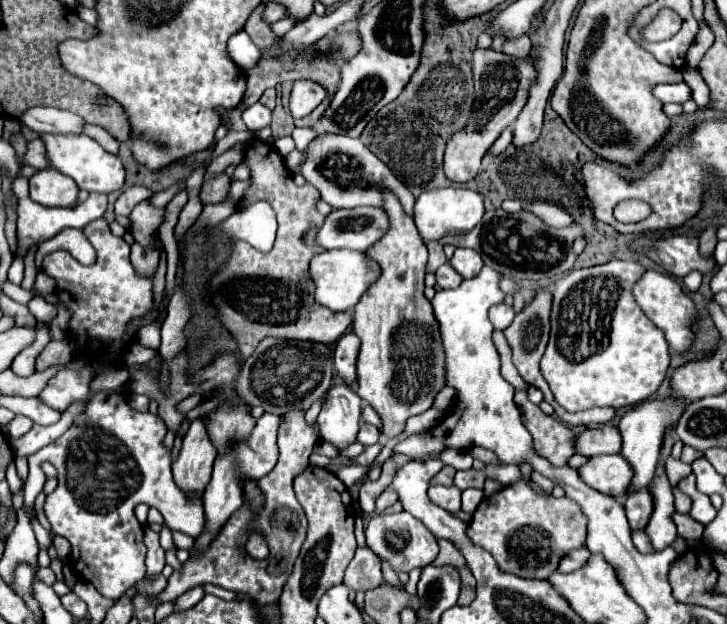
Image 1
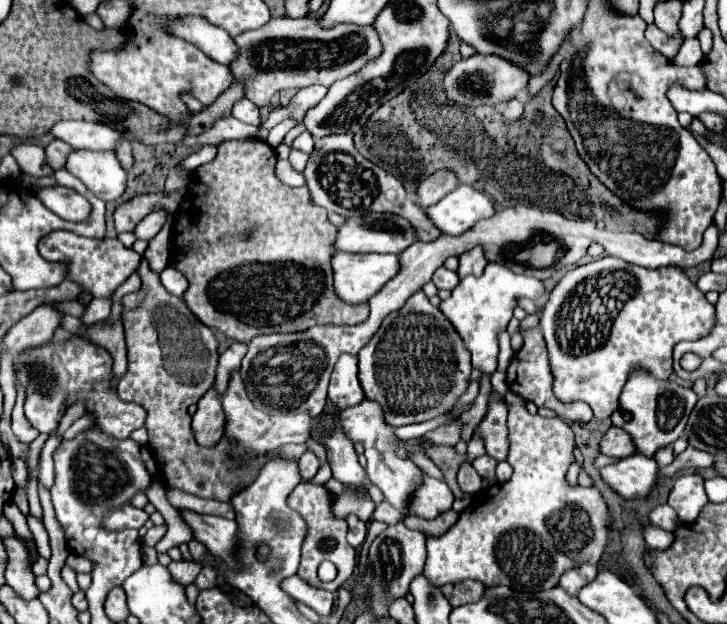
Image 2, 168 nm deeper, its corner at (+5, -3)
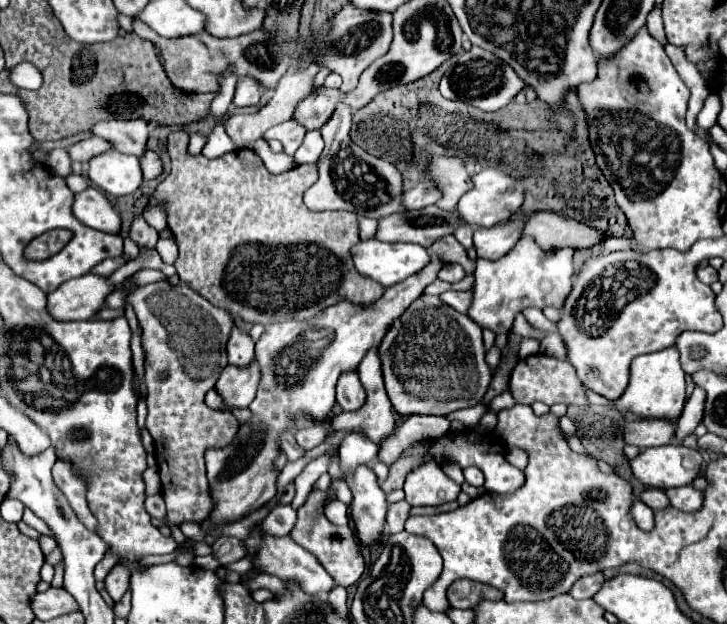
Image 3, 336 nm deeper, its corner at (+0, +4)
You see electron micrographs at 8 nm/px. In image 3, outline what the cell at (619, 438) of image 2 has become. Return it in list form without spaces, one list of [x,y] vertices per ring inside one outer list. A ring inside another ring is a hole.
[[[653,419],[627,421],[623,427],[623,439],[627,445],[645,449],[673,443],[673,431],[675,425],[671,421],[653,421]]]

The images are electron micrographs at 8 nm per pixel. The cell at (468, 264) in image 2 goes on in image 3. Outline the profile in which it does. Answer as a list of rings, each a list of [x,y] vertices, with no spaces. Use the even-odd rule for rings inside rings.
[[[515,213],[515,221],[505,221],[489,229],[485,227],[475,229],[473,243],[477,249],[477,257],[495,261],[501,255],[505,255],[521,239],[521,225],[523,225],[523,217],[521,213]]]

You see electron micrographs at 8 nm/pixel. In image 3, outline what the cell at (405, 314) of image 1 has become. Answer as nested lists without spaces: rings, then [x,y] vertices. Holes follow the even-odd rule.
[[[423,293],[393,321],[379,343],[383,381],[399,415],[449,415],[481,403],[491,369],[485,363],[481,327],[467,315],[445,305],[437,295]]]

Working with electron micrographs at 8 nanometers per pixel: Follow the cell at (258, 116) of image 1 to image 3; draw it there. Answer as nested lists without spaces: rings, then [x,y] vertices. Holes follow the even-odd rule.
[[[243,77],[237,83],[233,103],[237,107],[253,107],[253,105],[257,105],[259,103],[259,85],[257,85],[257,81],[253,81],[251,77]]]

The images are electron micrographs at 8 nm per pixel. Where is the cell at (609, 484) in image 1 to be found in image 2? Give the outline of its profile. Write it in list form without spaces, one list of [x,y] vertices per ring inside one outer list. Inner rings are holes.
[[[640,452],[622,458],[600,470],[602,478],[624,498],[646,498],[660,478],[660,466],[654,458]]]

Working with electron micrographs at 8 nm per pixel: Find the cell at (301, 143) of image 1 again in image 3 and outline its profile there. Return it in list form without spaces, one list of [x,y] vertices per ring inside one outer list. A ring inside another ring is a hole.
[[[307,131],[303,145],[295,153],[295,159],[299,159],[299,163],[315,163],[321,149],[323,149],[321,133],[319,131]]]

